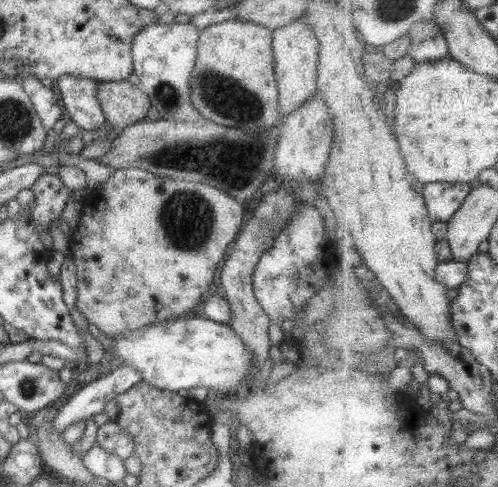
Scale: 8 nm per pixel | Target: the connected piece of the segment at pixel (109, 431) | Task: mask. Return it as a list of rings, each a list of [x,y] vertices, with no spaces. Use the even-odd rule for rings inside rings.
[[[110,421],[98,428],[96,445],[100,446],[106,453],[114,455],[123,460],[133,456],[135,450],[134,438],[127,434],[115,421]]]

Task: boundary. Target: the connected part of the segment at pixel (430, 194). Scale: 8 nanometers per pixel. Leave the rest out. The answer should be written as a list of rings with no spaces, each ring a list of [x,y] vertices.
[[[437,182],[426,185],[423,193],[434,222],[449,222],[465,206],[473,191],[470,183]]]

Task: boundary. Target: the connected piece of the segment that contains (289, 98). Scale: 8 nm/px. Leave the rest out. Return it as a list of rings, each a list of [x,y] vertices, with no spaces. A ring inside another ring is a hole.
[[[296,19],[273,30],[272,39],[275,77],[279,92],[278,110],[281,117],[293,113],[304,101],[317,92],[317,69],[319,60],[318,39],[314,29],[306,21]]]

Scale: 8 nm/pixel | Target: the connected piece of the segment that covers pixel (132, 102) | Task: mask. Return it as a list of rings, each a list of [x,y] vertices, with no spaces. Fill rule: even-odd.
[[[128,79],[100,81],[97,97],[106,120],[115,129],[115,134],[146,117],[152,106],[141,87],[130,83]]]

